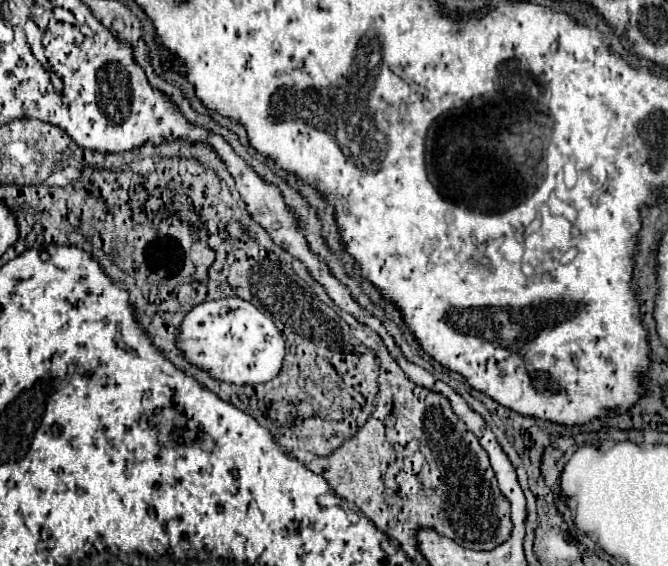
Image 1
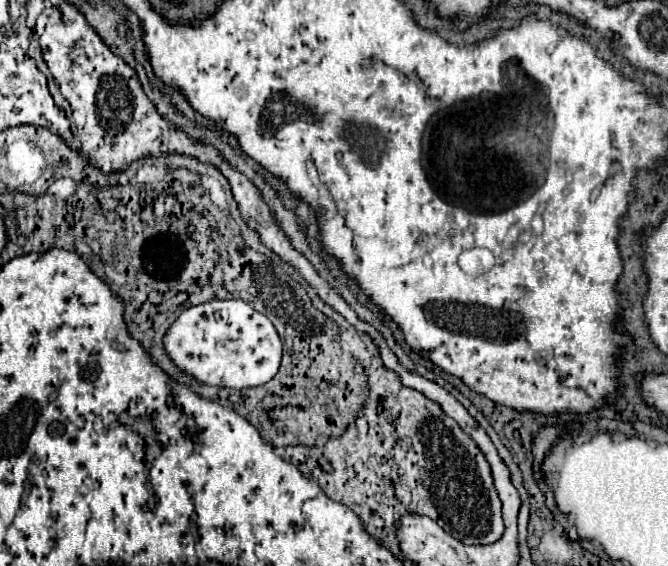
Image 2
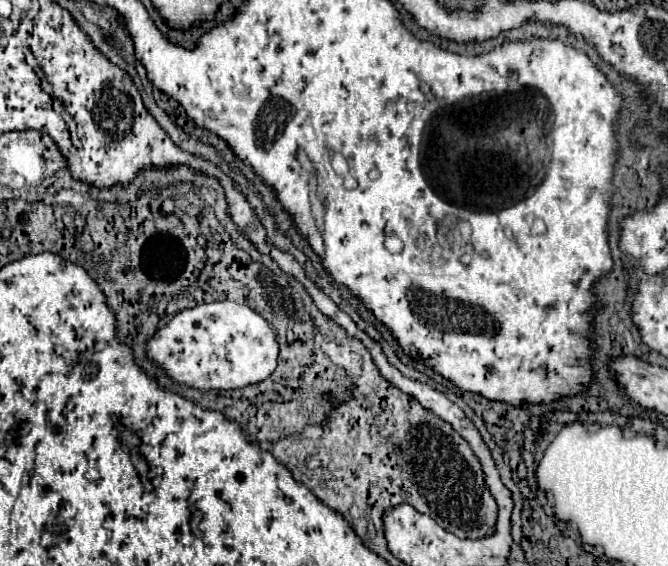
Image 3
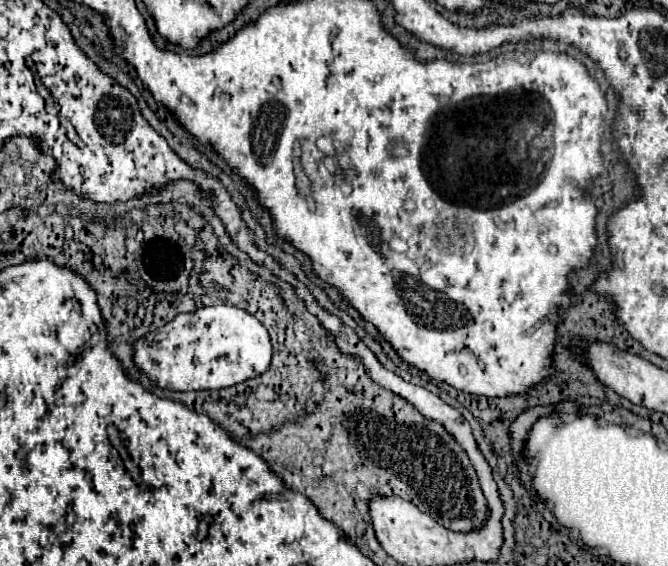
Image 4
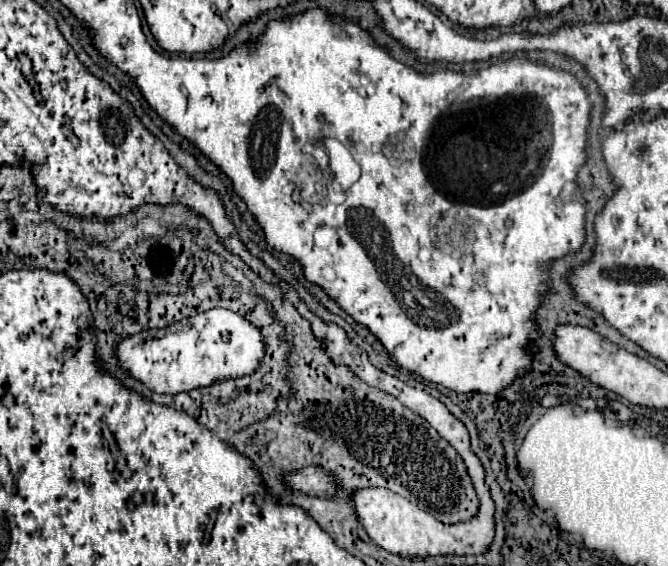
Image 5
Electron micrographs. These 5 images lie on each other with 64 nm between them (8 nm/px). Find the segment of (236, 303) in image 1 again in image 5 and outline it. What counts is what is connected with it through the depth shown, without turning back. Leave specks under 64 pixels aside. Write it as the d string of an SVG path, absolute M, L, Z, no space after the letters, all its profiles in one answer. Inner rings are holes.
M212 308L178 324L160 330L142 330L122 338L114 344L114 354L120 368L140 380L148 390L156 394L178 394L210 386L216 380L252 374L264 356L264 342L260 330L240 314L226 308Z

